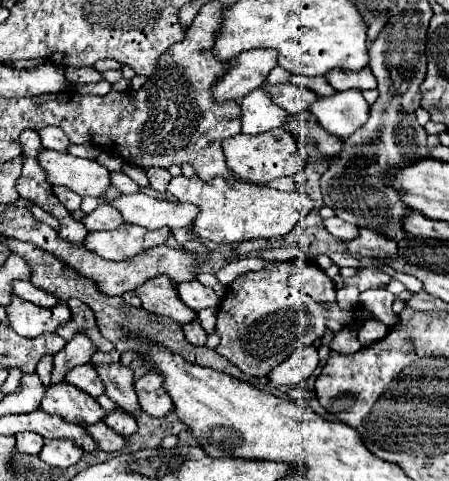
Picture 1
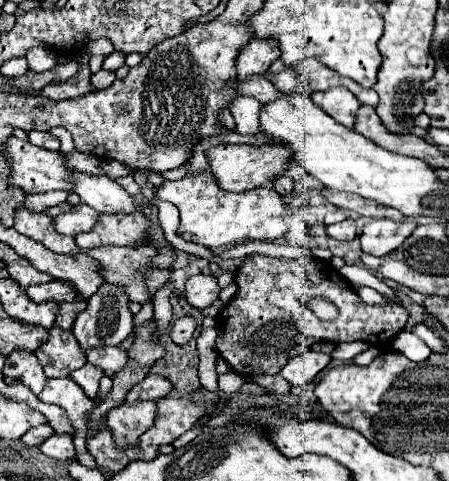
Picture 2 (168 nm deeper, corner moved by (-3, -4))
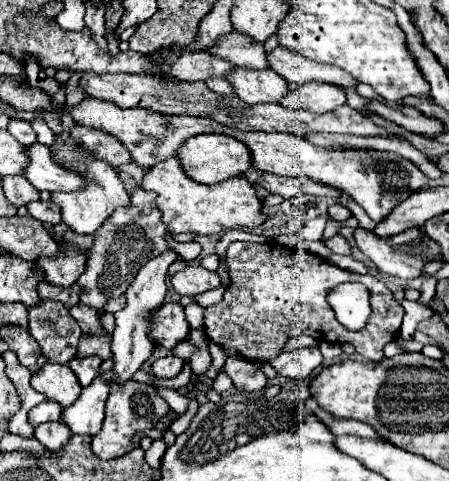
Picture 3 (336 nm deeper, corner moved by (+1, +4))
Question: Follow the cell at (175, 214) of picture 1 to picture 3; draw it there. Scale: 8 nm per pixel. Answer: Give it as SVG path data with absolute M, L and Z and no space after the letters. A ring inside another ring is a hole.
M42 144L28 146L30 164L24 170L24 176L38 188L48 192L74 192L84 186L84 176L72 170L64 170L60 162L54 160L52 150Z

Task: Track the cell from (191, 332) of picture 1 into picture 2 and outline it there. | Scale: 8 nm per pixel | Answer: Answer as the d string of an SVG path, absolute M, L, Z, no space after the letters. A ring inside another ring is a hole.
M184 316L184 318L178 318L174 320L172 324L172 332L170 332L170 338L174 344L182 346L182 344L188 344L192 338L194 338L194 332L196 332L196 320L192 316Z

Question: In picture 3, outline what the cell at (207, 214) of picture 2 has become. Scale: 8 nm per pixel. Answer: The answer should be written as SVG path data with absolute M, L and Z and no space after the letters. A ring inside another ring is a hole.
M168 158L168 160L156 164L152 170L148 170L142 178L142 188L152 190L152 192L158 194L156 206L162 212L162 222L168 226L168 232L192 232L192 234L206 236L206 234L220 234L220 232L226 232L226 230L232 230L232 228L258 228L268 218L262 212L262 200L256 196L254 186L244 176L224 180L216 186L206 186L206 184L200 184L200 182L194 182L184 172L178 158Z

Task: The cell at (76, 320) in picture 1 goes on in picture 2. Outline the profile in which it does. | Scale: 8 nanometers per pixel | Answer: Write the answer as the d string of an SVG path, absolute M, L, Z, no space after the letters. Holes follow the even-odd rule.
M78 300L78 302L60 302L58 304L58 314L56 314L56 324L60 324L60 328L72 328L76 316L86 308L86 300Z

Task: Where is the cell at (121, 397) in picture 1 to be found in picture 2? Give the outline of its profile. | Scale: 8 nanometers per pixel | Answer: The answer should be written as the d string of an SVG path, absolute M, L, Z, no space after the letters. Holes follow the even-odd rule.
M104 346L104 348L92 348L88 352L88 362L102 368L108 376L114 376L128 362L128 358L120 346Z

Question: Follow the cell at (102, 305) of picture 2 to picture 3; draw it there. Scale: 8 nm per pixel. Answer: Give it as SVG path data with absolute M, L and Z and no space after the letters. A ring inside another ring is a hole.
M136 188L130 196L128 208L118 208L100 232L94 234L94 246L88 252L88 262L84 274L78 278L80 286L80 304L96 308L98 314L106 314L104 304L110 298L122 296L132 284L136 272L152 258L166 252L170 246L166 242L168 228L162 222L160 210L156 208L156 194Z

